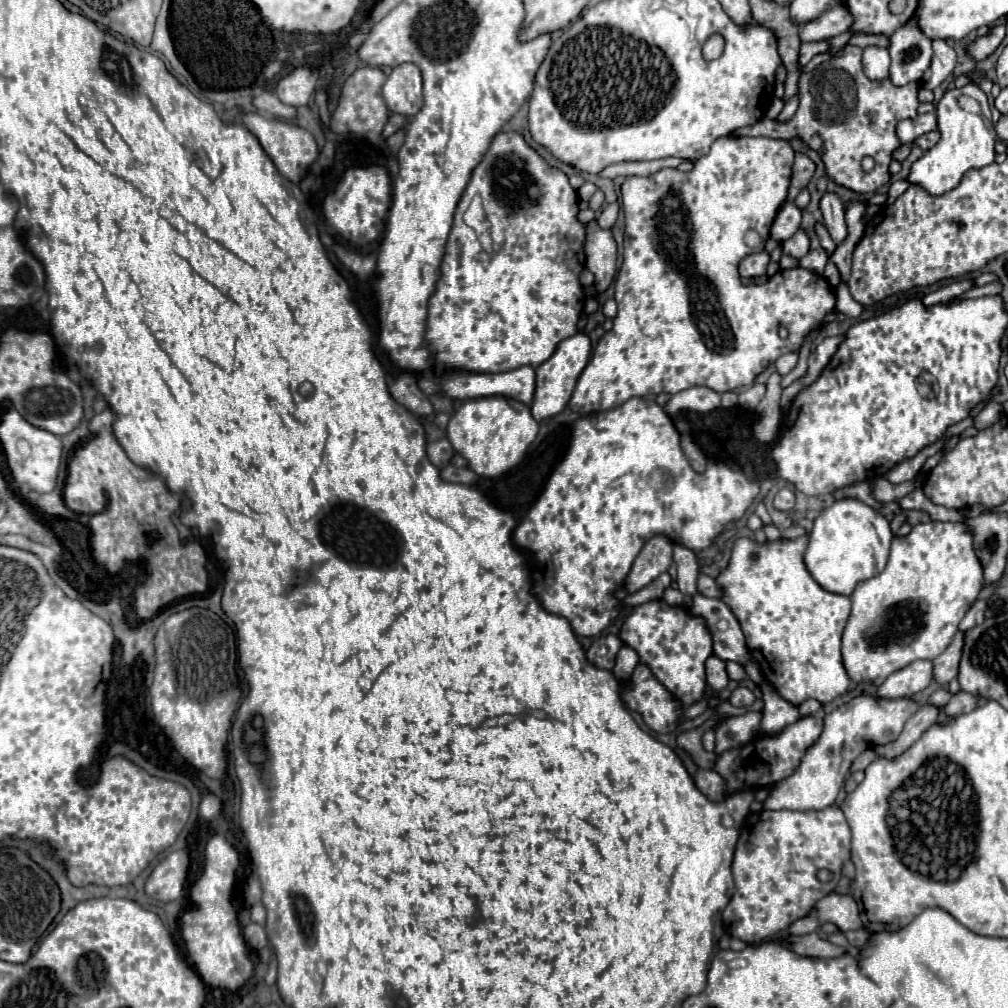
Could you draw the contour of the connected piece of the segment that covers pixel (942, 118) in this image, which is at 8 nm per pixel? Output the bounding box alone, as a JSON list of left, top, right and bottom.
[908,84,996,196]

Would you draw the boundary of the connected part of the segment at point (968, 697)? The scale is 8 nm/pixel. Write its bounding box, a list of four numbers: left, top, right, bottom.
[944,692,978,716]

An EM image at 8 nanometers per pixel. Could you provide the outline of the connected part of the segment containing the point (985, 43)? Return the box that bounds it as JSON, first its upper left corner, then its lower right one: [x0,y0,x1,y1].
[968,26,1006,62]

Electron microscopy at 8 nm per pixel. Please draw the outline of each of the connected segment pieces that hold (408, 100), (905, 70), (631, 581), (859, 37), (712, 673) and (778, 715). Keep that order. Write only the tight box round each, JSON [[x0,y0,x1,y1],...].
[[382,64,422,118],[890,18,932,86],[626,536,672,592],[848,32,888,48],[706,654,728,692],[760,682,800,736]]

